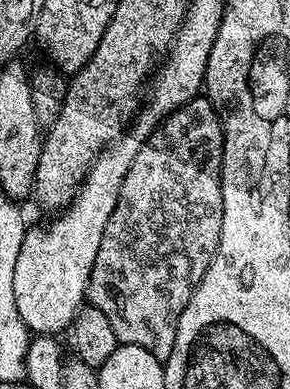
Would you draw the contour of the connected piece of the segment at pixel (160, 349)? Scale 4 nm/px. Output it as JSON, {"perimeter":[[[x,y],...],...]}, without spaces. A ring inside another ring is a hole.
{"perimeter":[[[198,95],[192,97],[183,107],[162,120],[153,134],[143,143],[143,147],[135,155],[131,163],[131,171],[123,179],[123,187],[119,187],[119,199],[115,203],[115,211],[111,211],[111,219],[107,219],[107,227],[103,227],[103,241],[99,243],[99,253],[95,255],[95,263],[91,267],[89,287],[87,290],[88,304],[94,305],[103,315],[107,315],[107,323],[111,323],[111,331],[115,331],[118,342],[122,345],[143,347],[155,355],[162,363],[169,360],[175,347],[175,335],[179,315],[183,315],[183,307],[193,294],[193,288],[203,279],[215,251],[219,247],[221,228],[223,227],[223,187],[221,186],[221,149],[225,146],[225,133],[221,129],[221,117],[217,108],[209,102],[208,97]]]}

